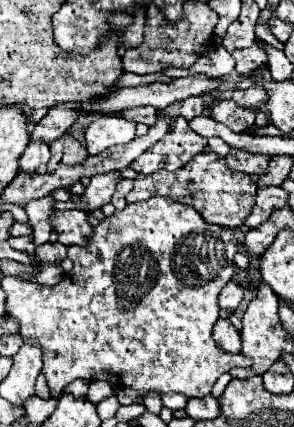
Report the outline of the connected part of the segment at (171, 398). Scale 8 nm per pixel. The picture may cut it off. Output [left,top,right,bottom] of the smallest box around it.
[162,394,188,410]

